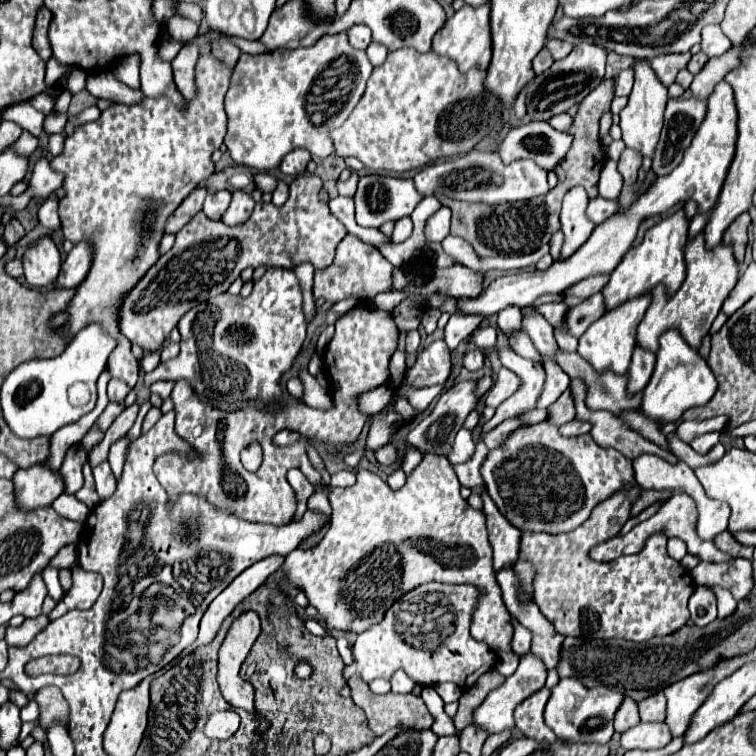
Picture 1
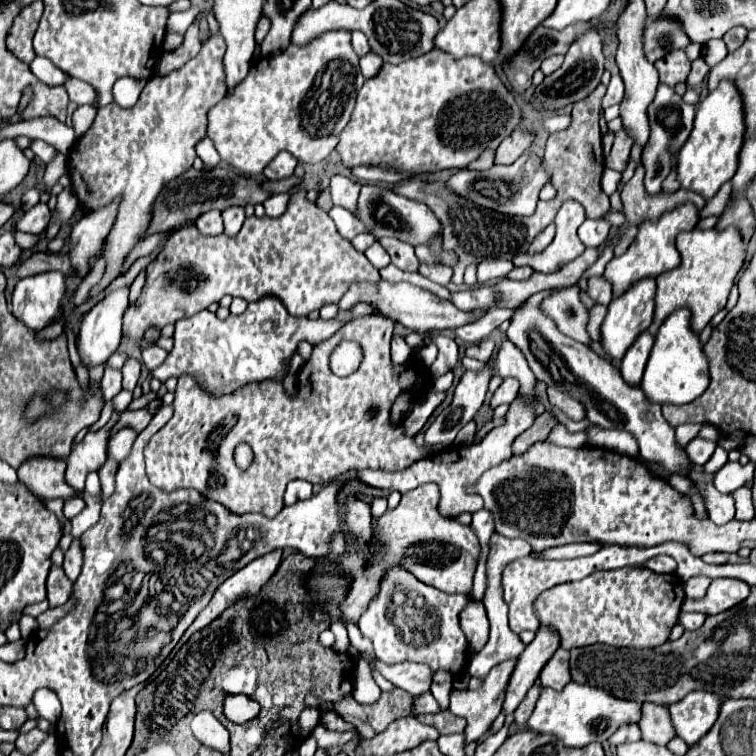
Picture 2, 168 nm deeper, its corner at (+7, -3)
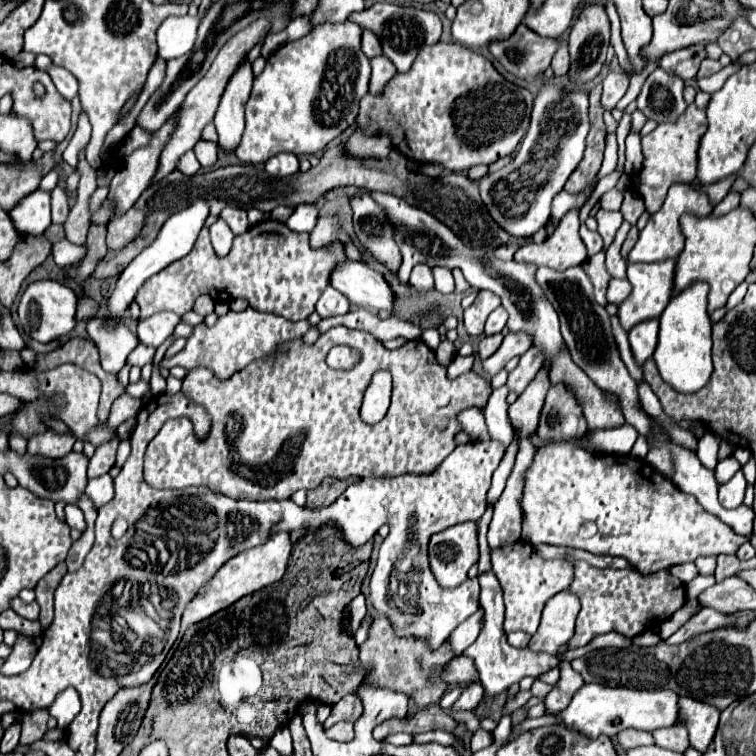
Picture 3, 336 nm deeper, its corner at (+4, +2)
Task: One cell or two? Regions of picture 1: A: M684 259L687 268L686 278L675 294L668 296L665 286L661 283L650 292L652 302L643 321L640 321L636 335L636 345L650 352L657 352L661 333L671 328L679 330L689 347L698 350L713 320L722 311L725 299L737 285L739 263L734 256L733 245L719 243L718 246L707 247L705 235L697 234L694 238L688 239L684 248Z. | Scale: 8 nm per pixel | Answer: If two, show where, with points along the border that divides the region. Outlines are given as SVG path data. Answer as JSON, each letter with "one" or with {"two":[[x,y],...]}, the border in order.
{"A":"one"}

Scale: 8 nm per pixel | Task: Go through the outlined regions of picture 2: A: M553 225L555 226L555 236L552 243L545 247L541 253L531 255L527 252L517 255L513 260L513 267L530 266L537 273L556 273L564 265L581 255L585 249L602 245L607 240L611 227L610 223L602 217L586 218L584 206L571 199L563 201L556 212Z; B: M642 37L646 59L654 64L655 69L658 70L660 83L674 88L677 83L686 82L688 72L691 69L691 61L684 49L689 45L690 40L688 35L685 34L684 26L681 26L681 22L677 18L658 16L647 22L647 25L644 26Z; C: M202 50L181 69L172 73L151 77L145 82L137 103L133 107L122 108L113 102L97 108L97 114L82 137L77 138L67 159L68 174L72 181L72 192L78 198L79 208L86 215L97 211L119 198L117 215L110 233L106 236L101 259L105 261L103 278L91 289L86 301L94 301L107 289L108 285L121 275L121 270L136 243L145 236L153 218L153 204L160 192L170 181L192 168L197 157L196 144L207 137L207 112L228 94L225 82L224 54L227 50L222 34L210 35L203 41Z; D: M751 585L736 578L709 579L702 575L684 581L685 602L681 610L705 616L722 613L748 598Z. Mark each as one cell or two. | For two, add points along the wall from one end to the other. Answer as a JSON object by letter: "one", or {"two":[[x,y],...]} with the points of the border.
{"A":{"two":[[586,218],[577,227],[576,231],[580,241],[586,248]]},"B":{"two":[[683,50],[680,48],[669,51],[652,63]]},"C":"one","D":{"two":[[712,579],[701,598],[686,599]]}}

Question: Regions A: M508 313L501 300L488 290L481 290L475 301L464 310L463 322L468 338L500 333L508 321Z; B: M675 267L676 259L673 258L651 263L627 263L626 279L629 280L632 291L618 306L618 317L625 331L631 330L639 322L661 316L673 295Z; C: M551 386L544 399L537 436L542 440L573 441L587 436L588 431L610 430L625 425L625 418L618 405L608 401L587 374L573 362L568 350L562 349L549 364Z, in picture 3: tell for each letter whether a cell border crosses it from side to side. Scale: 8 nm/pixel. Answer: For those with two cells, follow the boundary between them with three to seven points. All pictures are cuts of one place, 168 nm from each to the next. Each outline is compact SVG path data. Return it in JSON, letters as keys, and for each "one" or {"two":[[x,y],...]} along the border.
{"A":{"two":[[500,305],[486,318],[483,327],[484,334]]},"B":"one","C":{"two":[[552,385],[557,382],[563,382],[570,389],[581,406],[582,414],[589,429]]}}

